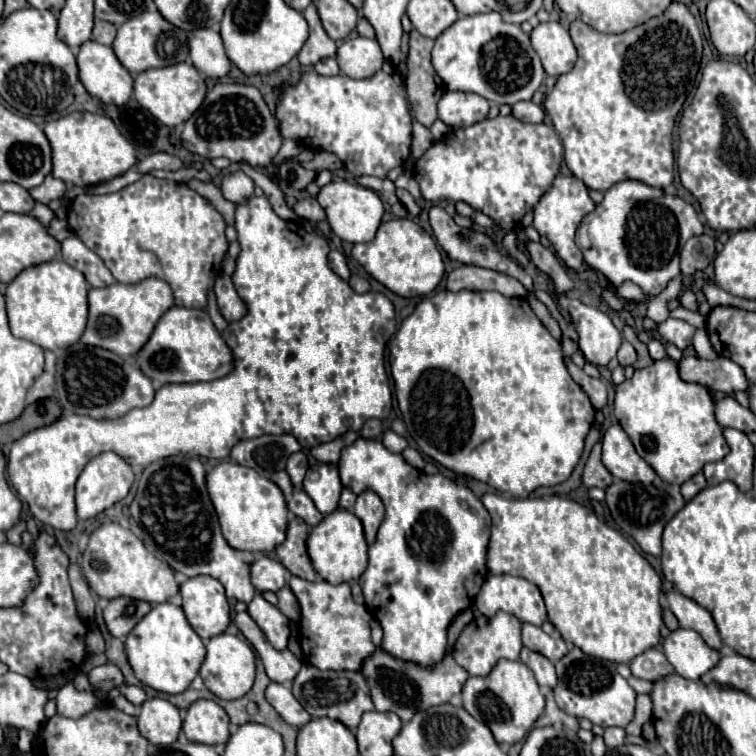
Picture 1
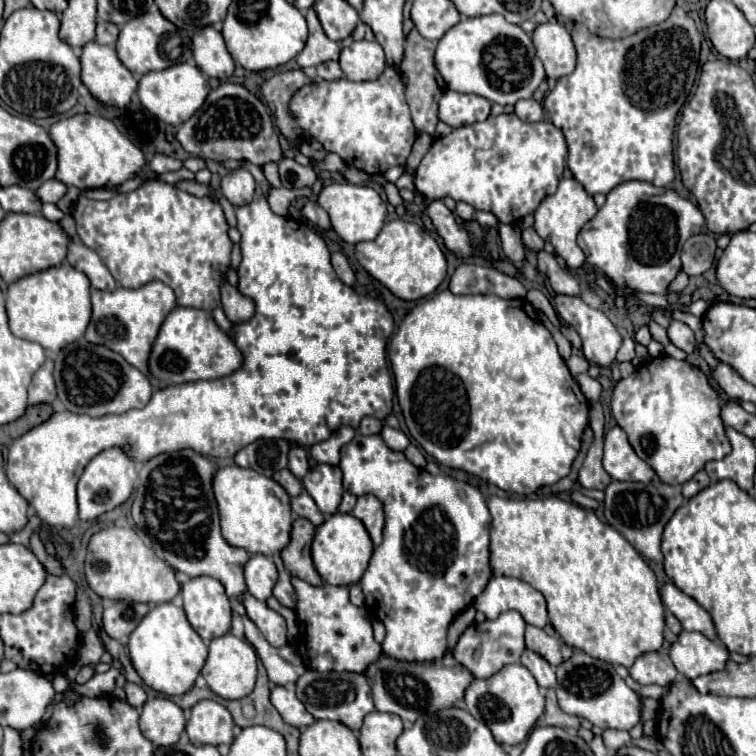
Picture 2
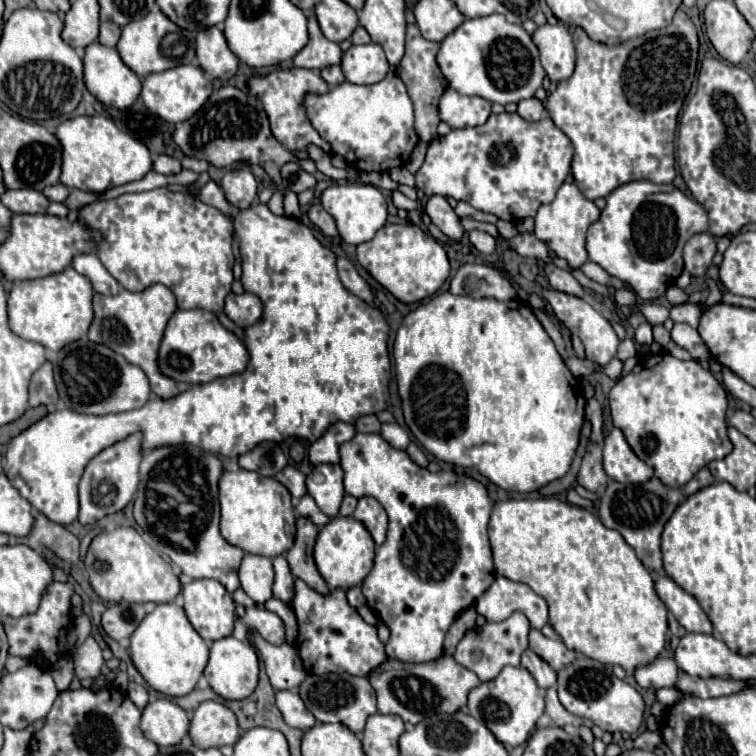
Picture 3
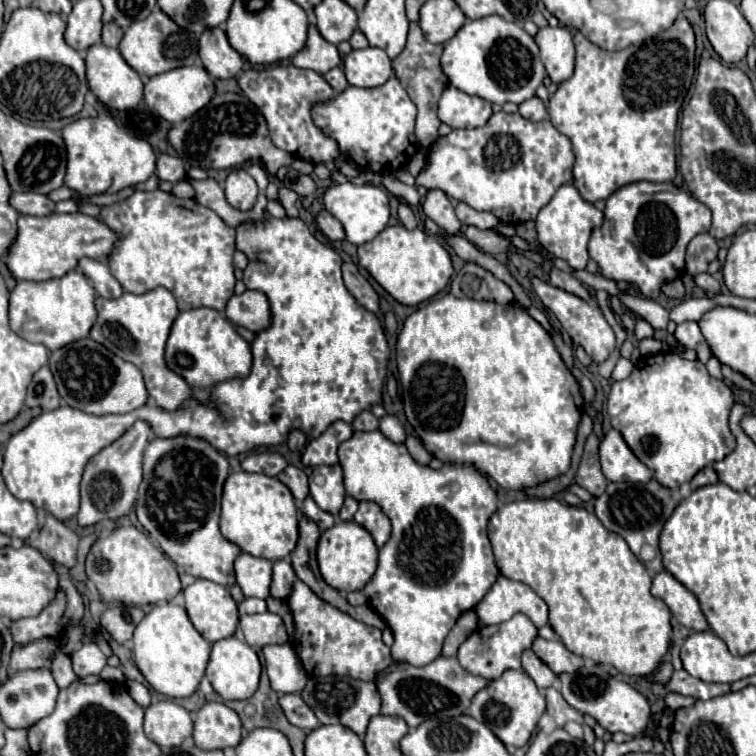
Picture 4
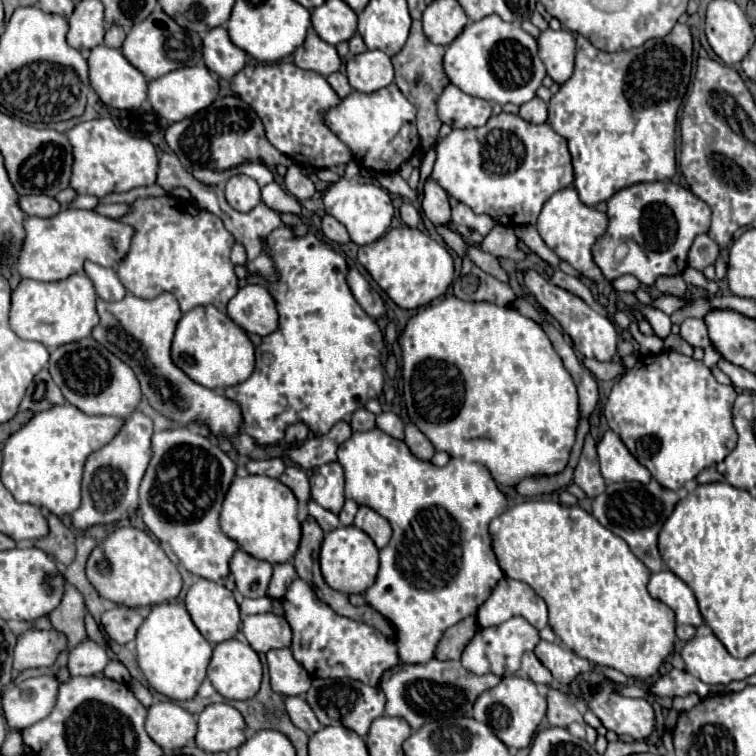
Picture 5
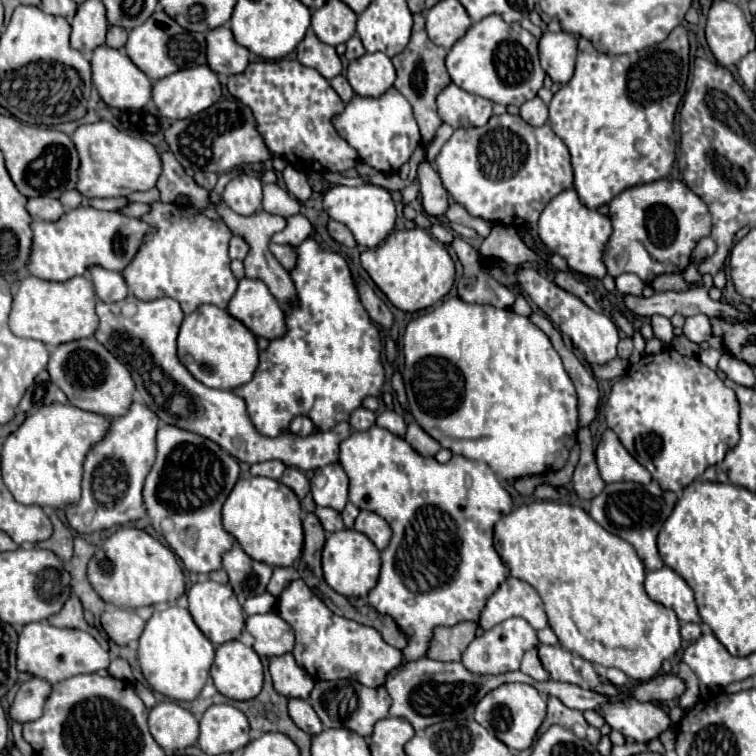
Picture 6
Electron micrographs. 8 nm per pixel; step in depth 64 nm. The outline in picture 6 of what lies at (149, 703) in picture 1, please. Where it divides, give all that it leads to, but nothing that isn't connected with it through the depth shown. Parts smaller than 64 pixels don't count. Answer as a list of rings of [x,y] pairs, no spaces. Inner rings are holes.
[[[160,702],[150,710],[148,728],[152,738],[170,750],[192,746],[198,740],[200,728],[192,712],[184,710],[176,702]]]

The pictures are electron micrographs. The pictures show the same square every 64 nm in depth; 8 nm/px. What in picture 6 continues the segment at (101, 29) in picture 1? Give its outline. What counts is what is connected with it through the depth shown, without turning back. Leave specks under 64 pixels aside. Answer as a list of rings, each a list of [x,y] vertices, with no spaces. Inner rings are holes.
[[[110,26],[108,28],[108,34],[106,34],[106,46],[110,46],[110,48],[124,48],[124,44],[126,44],[126,40],[128,40],[128,32],[124,30],[124,28],[120,28],[120,26]]]

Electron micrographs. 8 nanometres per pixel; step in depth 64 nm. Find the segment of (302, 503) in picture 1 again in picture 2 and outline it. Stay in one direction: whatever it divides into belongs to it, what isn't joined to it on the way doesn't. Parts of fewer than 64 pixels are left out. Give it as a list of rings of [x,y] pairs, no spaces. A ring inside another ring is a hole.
[[[302,492],[296,498],[292,498],[290,506],[292,506],[292,512],[296,512],[302,518],[308,518],[314,526],[320,526],[324,522],[324,514],[318,510],[316,502],[306,492]]]

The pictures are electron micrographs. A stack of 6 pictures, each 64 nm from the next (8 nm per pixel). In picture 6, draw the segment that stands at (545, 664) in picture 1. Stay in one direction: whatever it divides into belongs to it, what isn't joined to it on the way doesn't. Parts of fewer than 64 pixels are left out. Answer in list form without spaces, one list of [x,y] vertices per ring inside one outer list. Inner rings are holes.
[[[532,648],[532,650],[528,650],[528,652],[524,654],[524,658],[522,658],[522,668],[520,668],[520,670],[522,670],[524,674],[532,676],[532,678],[538,680],[538,682],[550,680],[550,674],[548,674],[548,670],[542,666],[536,648]]]

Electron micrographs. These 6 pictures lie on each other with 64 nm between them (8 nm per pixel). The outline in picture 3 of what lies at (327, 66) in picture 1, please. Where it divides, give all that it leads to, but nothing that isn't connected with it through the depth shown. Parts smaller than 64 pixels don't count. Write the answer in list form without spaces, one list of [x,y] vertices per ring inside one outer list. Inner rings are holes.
[[[338,64],[320,70],[320,76],[322,76],[322,80],[324,80],[328,86],[336,86],[336,84],[342,84],[342,82],[344,82],[344,74],[342,74],[342,68],[340,68]]]

